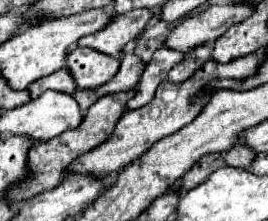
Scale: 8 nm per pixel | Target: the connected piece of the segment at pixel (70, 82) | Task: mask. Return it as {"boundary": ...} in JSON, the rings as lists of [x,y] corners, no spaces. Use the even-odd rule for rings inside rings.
{"boundary":[[[58,70],[54,74],[50,74],[50,78],[40,78],[38,82],[28,86],[28,92],[34,98],[38,98],[38,94],[46,92],[46,90],[58,90],[58,92],[66,92],[66,94],[74,94],[76,86],[74,86],[74,78],[70,78],[68,70]]]}

